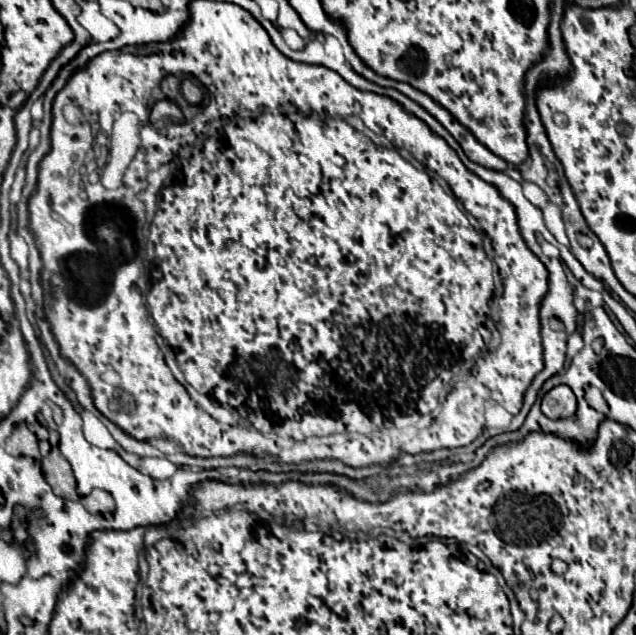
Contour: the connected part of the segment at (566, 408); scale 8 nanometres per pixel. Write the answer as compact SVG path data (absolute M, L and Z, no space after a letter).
M555 386L541 400L541 412L547 418L571 418L577 412L577 400L569 386Z

